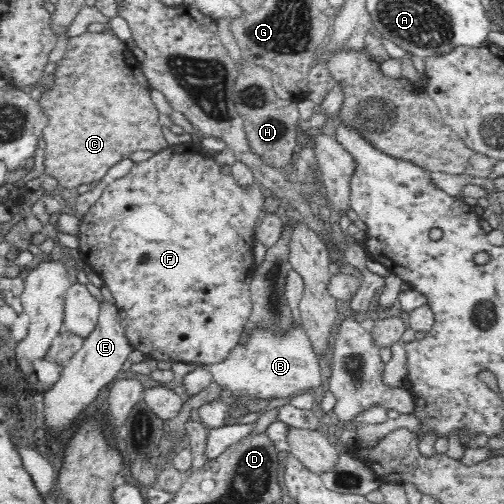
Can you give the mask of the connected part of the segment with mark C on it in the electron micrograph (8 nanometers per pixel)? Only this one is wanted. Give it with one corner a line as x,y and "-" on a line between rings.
110,32
85,33
74,36
68,44
64,58
53,68
56,80
49,84
39,100
42,109
49,116
49,126
44,130
45,173
54,176
60,185
75,189
82,184
92,185
106,176
122,158
129,157
136,150
152,150
158,153
168,148
164,139
159,112
150,97
150,84
131,54
131,50

